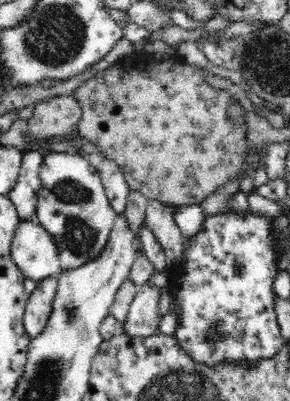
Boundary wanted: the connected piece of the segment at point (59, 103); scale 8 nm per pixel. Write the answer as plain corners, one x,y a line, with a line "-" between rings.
73,96
45,99
36,105
34,118
27,122
27,129
40,141
76,134
76,127
83,117
82,108

